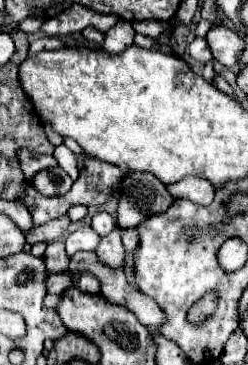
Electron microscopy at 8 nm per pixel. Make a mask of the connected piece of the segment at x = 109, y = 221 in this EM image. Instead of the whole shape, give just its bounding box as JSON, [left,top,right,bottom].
[91,212,117,236]

